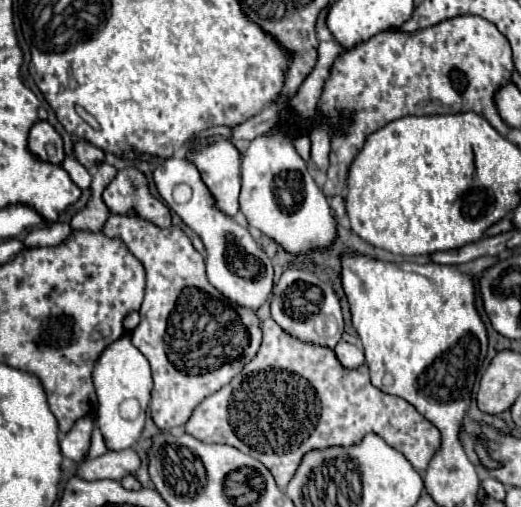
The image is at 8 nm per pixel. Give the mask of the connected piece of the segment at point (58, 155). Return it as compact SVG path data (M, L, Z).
M37 121L31 127L29 151L35 153L39 159L51 161L51 163L61 163L65 157L63 139L49 121Z

